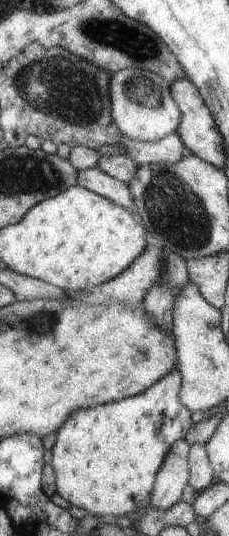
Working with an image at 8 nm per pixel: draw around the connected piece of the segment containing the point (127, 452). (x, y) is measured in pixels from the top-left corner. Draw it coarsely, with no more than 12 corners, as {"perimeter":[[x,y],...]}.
{"perimeter":[[181,373],[59,426],[56,492],[96,517],[147,509],[193,424]]}

